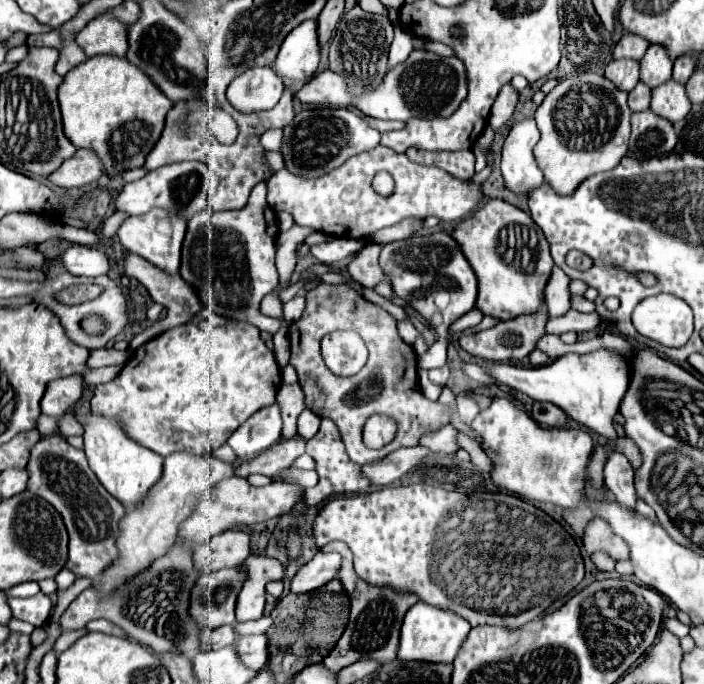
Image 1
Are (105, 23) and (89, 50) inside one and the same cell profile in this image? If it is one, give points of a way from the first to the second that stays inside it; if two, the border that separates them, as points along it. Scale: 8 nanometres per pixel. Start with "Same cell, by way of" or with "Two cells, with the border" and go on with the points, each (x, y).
Same cell, by way of (108, 43)

